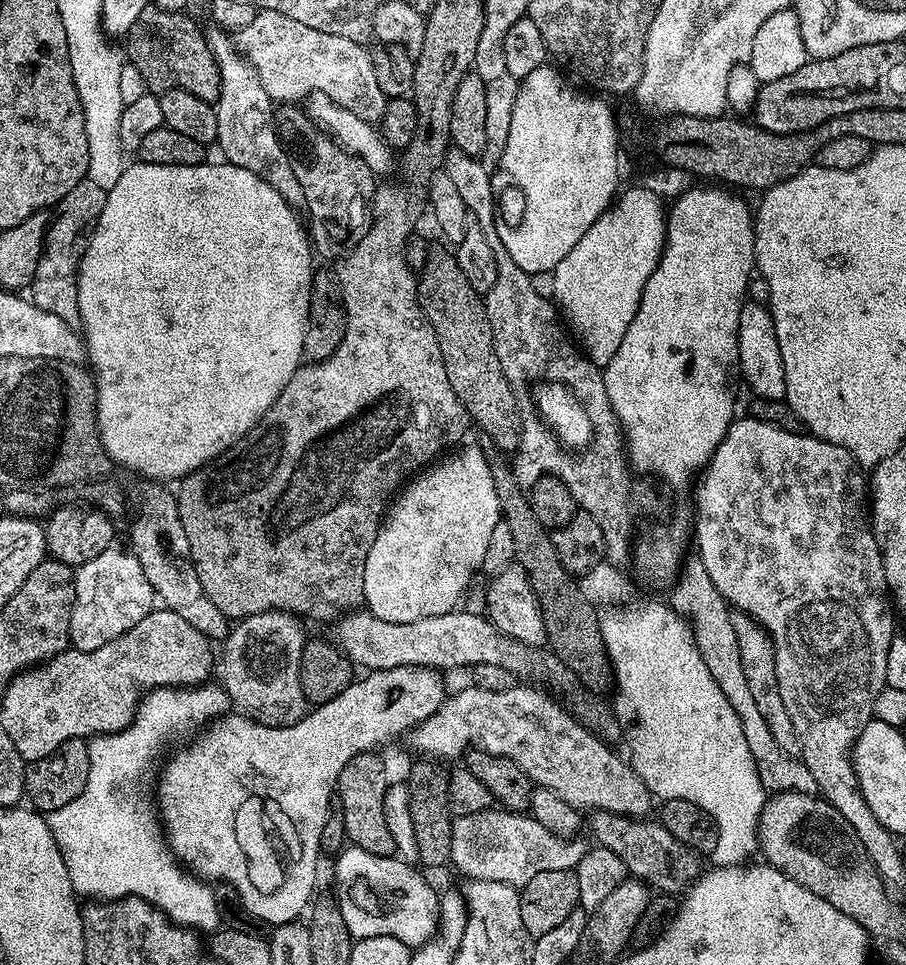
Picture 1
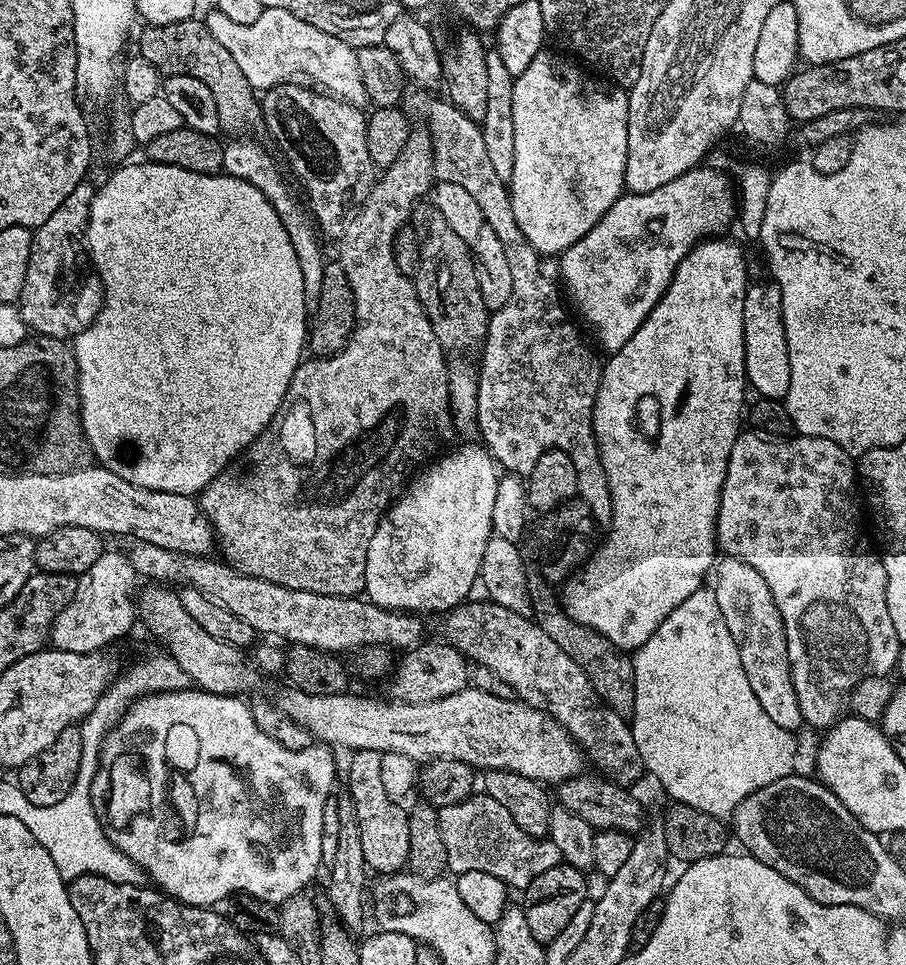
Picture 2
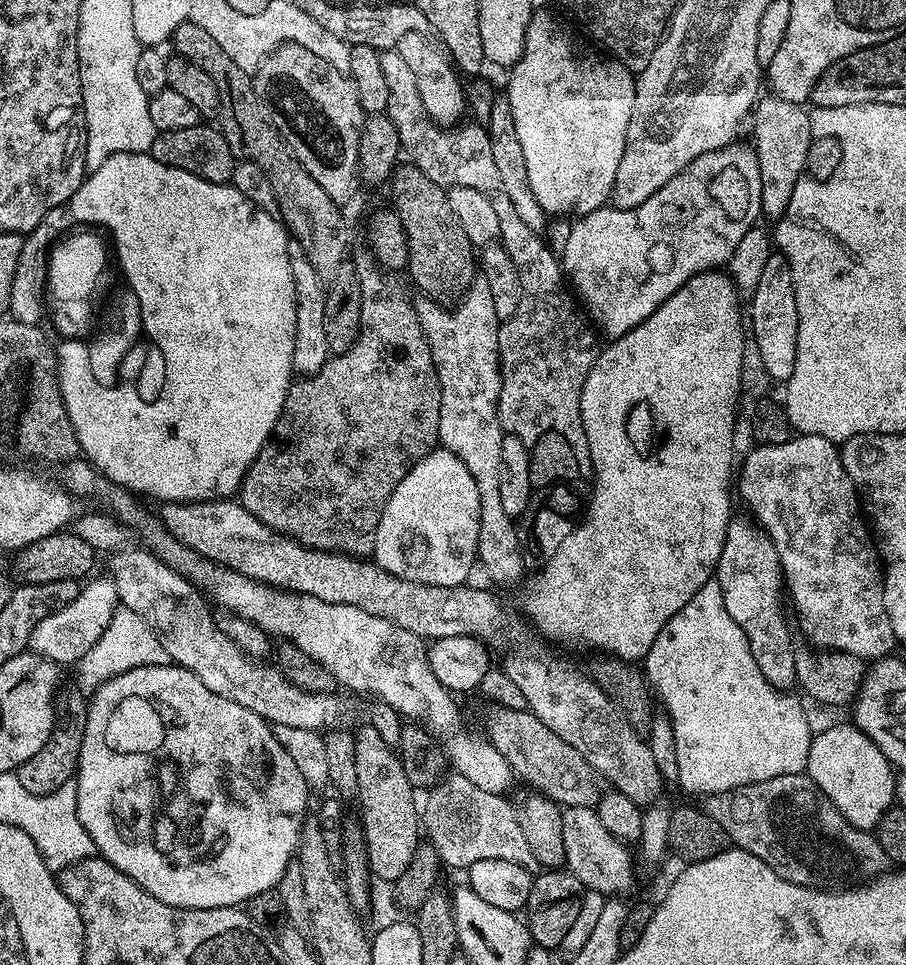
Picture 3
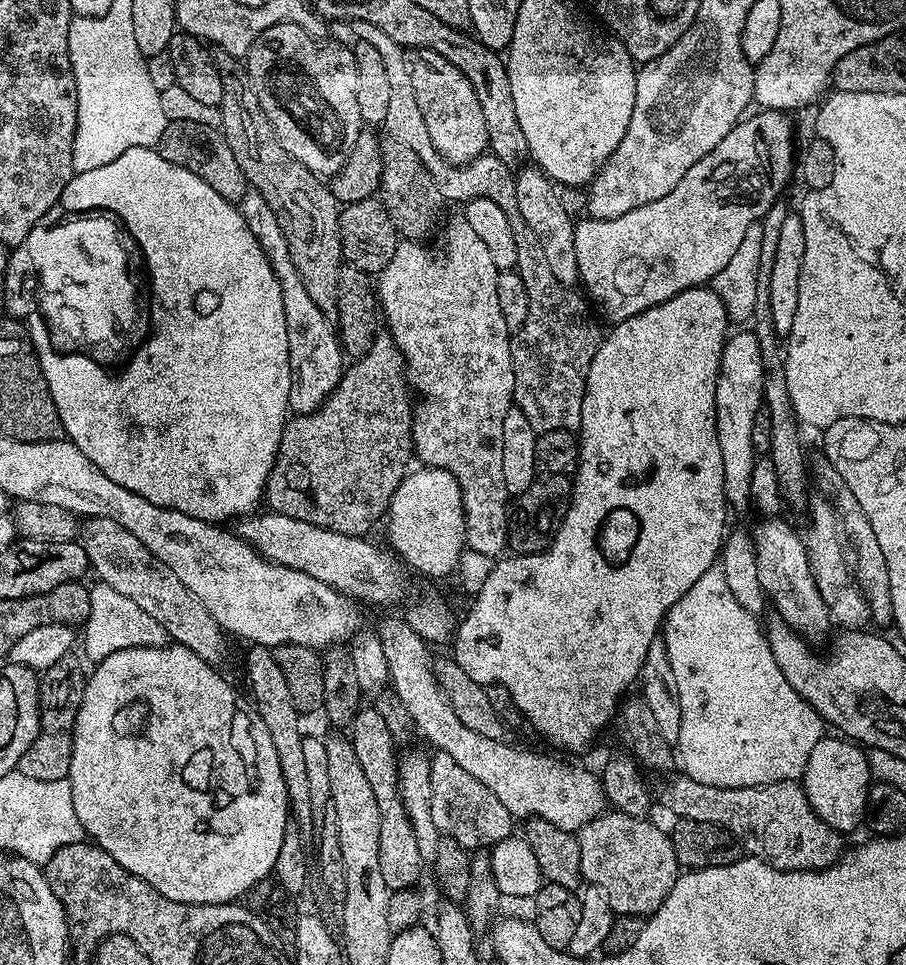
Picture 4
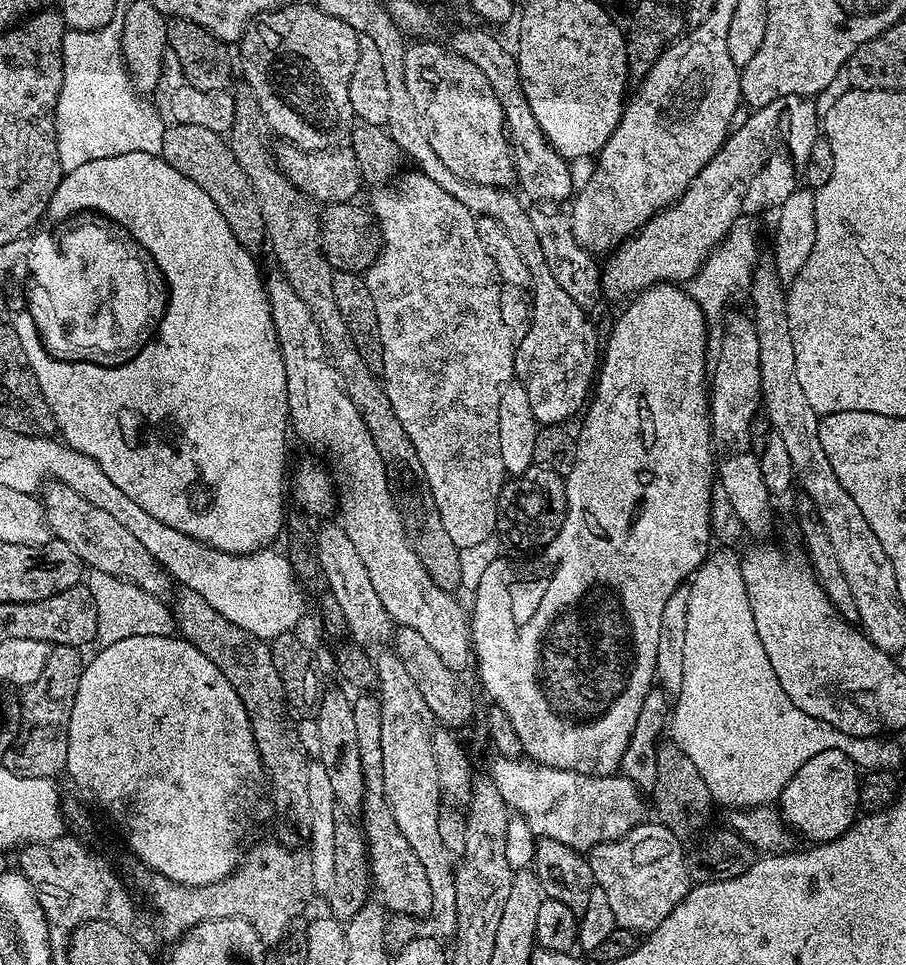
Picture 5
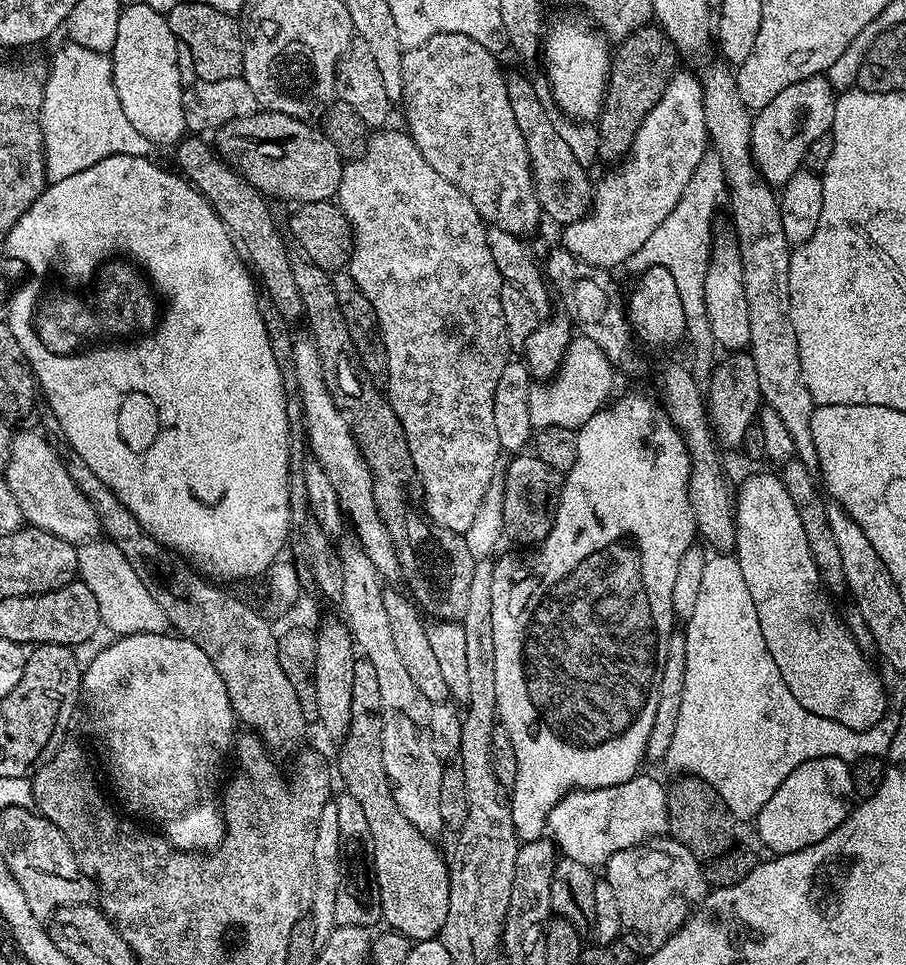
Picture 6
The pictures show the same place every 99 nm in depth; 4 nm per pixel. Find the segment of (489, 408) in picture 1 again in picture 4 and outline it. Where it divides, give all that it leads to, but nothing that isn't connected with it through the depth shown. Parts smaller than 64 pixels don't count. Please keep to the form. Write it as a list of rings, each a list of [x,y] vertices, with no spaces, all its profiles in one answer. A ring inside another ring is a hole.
[[[384,138],[379,141],[378,151],[380,154],[380,187],[378,199],[384,205],[386,214],[394,222],[397,233],[405,240],[423,241],[424,236],[432,232],[436,219],[440,216],[440,207],[446,204],[444,195],[438,190],[434,178],[422,166],[422,158],[402,146],[402,142],[391,138]]]

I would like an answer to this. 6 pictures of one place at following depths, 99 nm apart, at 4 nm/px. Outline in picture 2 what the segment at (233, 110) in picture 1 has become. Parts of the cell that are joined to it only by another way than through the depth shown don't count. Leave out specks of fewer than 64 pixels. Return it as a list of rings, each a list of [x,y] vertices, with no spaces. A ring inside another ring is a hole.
[[[232,140],[224,144],[223,175],[242,178],[242,182],[250,182],[250,186],[255,186],[268,199],[270,206],[274,206],[274,211],[277,212],[278,219],[282,221],[286,235],[290,237],[290,243],[294,246],[294,255],[298,257],[298,266],[302,266],[302,286],[306,298],[310,302],[314,302],[322,290],[322,278],[326,263],[324,252],[320,249],[322,238],[307,203],[296,197],[297,189],[295,187],[292,189],[288,185],[289,177],[286,175],[285,169],[281,168],[276,165],[275,158],[256,140]]]

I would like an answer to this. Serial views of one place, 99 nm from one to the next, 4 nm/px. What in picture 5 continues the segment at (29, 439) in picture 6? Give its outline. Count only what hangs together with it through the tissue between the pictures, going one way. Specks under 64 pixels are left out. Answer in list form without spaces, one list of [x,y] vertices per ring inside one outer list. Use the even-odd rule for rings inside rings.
[[[49,483],[47,492],[48,497],[43,497],[42,503],[53,537],[66,542],[89,569],[105,571],[120,580],[128,580],[152,596],[167,597],[170,583],[168,573],[152,557],[150,550],[146,550],[146,546],[142,546],[142,542],[138,542],[138,538],[134,538],[134,534],[130,534],[126,526],[121,526],[114,519],[114,514],[98,510],[98,506],[86,502],[86,498],[82,498],[82,494],[78,494],[68,484]]]

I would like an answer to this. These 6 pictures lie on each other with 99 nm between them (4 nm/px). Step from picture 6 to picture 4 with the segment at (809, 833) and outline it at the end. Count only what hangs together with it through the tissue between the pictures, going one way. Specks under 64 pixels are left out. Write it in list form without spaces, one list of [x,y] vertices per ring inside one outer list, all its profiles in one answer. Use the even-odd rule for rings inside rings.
[[[832,734],[825,735],[823,740],[810,750],[810,762],[802,777],[804,793],[810,806],[835,832],[849,834],[865,819],[868,806],[868,786],[870,773],[865,749],[851,744],[848,740],[835,740]]]

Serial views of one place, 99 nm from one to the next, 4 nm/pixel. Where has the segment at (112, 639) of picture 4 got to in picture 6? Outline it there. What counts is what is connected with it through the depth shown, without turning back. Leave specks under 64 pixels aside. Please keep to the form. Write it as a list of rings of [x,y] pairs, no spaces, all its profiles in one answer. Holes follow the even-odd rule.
[[[97,538],[79,545],[76,552],[77,577],[93,591],[94,598],[98,601],[98,610],[101,625],[107,630],[110,629],[115,635],[132,635],[134,633],[162,633],[169,631],[170,625],[162,606],[151,597],[150,590],[142,583],[142,578],[135,573],[126,556],[122,554],[111,541],[104,538]]]

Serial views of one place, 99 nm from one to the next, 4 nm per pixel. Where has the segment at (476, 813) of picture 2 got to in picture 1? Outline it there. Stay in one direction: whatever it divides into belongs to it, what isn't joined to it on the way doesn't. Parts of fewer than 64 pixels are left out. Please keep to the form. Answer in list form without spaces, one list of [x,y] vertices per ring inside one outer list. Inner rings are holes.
[[[499,806],[483,808],[481,812],[460,812],[452,821],[450,864],[471,880],[523,886],[530,878],[546,874],[546,870],[574,870],[588,850],[589,845],[580,838],[550,834],[531,814],[510,812]]]

